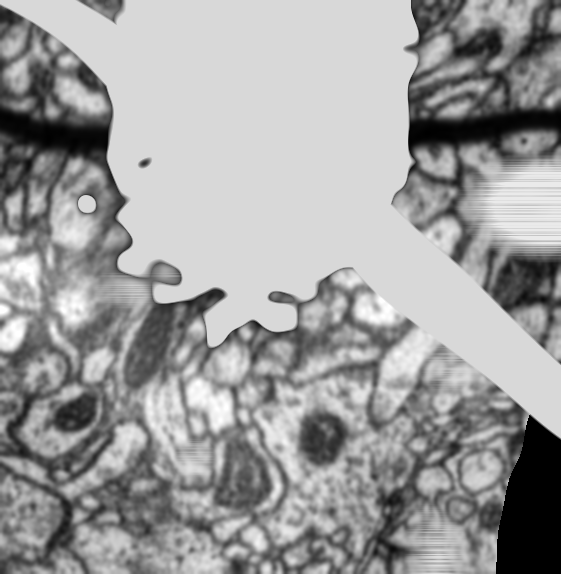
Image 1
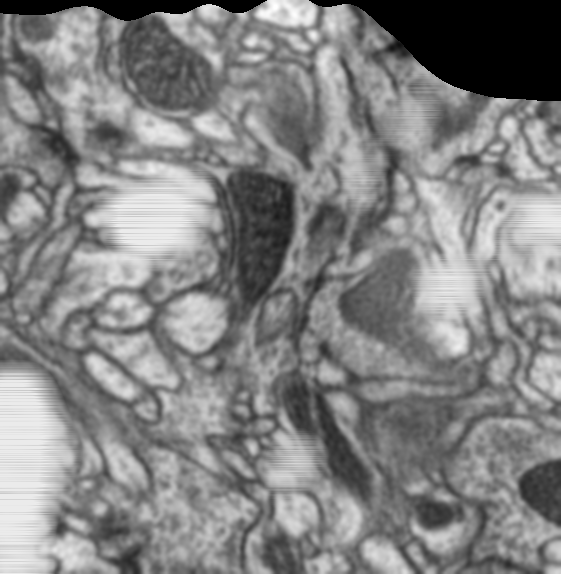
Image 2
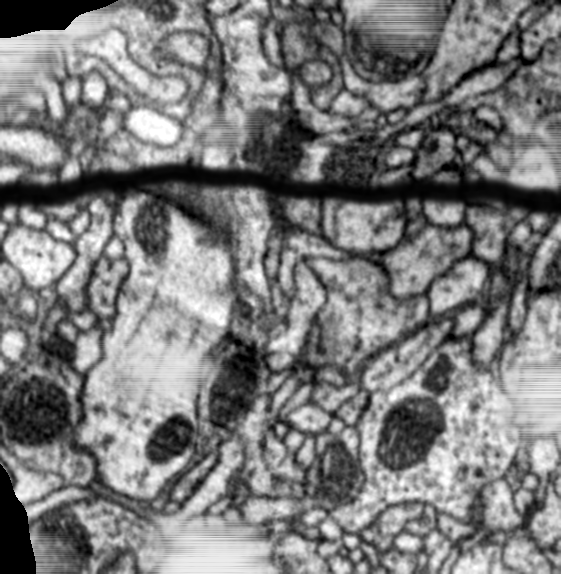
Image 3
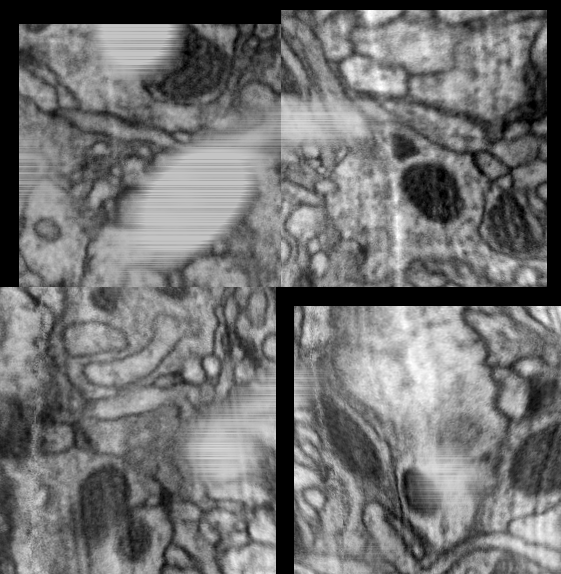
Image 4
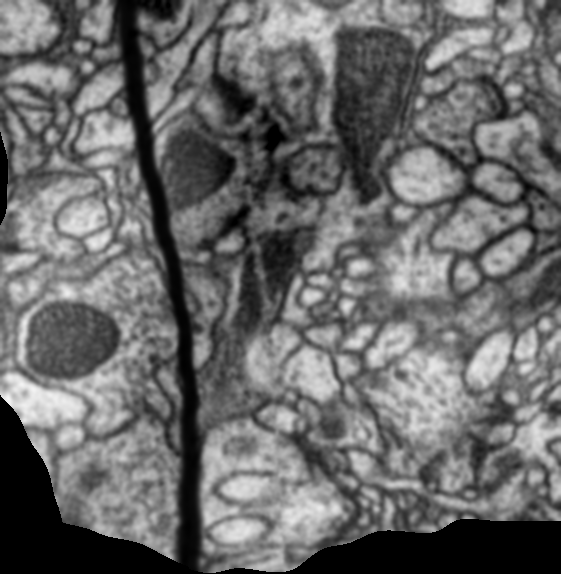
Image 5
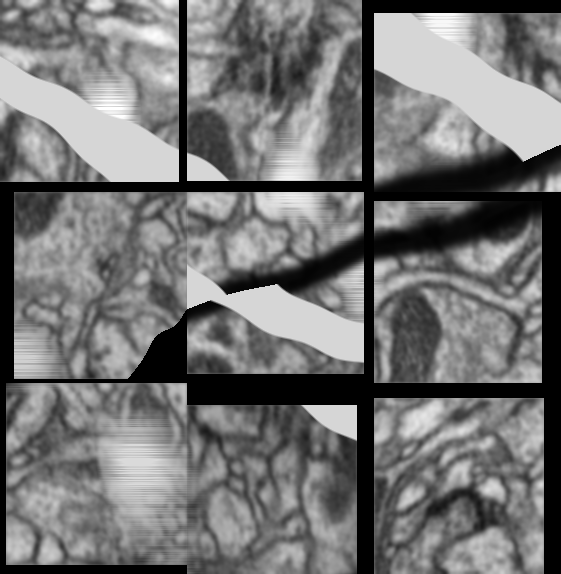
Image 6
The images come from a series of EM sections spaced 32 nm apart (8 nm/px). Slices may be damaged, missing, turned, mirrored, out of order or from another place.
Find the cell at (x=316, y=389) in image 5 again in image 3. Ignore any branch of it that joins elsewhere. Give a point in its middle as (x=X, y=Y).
(x=311, y=419)

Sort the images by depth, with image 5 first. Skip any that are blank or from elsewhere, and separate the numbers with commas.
5, 2, 1, 6, 4, 3

